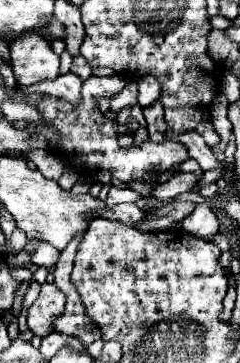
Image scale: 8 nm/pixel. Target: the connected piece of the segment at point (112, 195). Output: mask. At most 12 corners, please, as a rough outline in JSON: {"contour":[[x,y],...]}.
{"contour":[[111,187],[107,207],[137,201],[141,193],[133,189]]}

